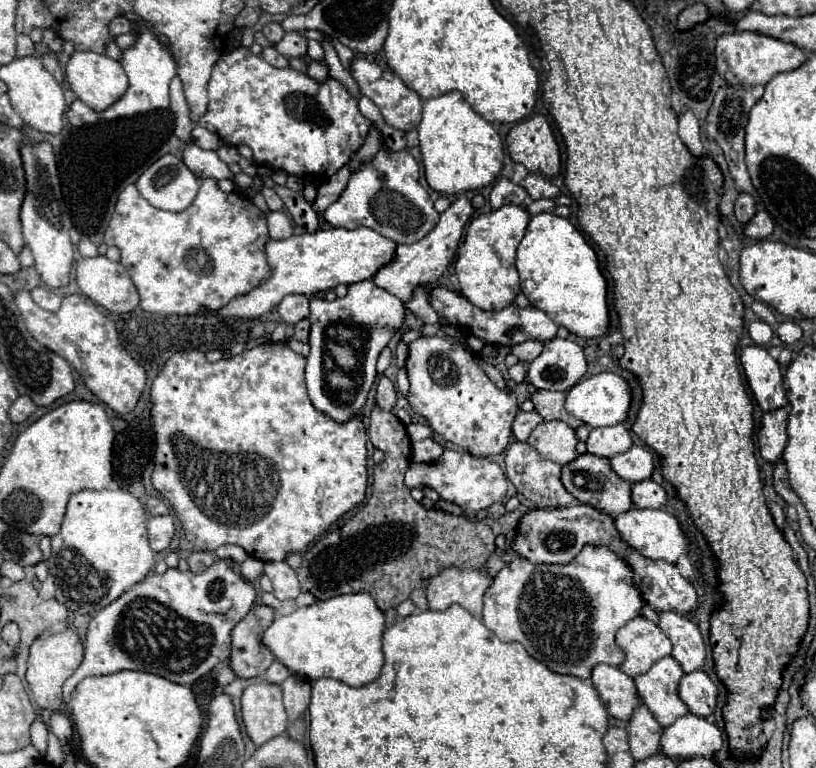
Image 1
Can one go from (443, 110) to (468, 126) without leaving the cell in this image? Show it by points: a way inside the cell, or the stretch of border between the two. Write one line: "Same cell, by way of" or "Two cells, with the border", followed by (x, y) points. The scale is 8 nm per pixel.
Same cell, by way of (457, 118)

